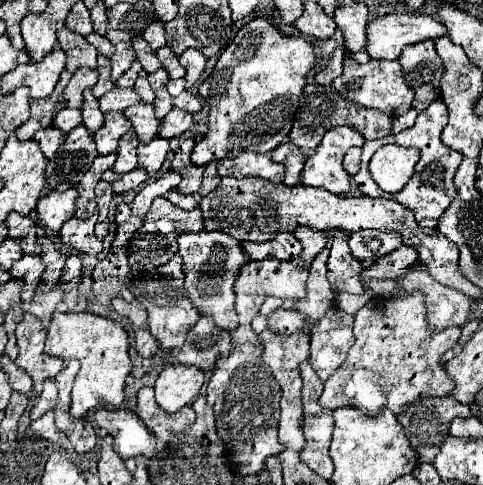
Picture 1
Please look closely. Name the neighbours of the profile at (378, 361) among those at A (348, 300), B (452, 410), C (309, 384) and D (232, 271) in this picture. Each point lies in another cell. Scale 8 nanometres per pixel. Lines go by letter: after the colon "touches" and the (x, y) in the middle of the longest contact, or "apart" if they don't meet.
A: touches (364, 305)
B: touches (423, 397)
C: touches (320, 397)
D: apart

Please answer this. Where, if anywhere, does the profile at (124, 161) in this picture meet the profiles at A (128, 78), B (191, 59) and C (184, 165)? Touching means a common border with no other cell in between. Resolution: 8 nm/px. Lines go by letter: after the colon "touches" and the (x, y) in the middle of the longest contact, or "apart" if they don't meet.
A: apart
B: apart
C: apart

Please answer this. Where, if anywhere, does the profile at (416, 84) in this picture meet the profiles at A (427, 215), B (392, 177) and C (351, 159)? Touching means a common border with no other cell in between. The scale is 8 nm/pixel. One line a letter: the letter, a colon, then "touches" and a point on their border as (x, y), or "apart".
A: touches (429, 104)
B: apart
C: apart

